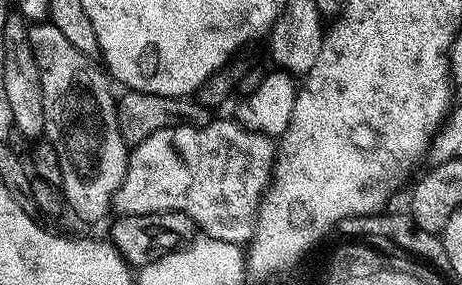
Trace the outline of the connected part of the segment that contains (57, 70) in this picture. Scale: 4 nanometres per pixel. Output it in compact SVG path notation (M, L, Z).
M52 22L34 23L27 31L27 44L37 64L37 72L41 76L41 96L45 108L45 138L51 141L55 154L59 157L57 166L61 170L63 185L62 197L66 205L79 218L87 222L99 222L106 214L112 213L111 200L117 188L121 186L127 171L129 147L117 128L117 112L115 111L116 95L111 95L112 83L108 75L98 65L94 66L92 55L77 52L68 38L57 29Z

